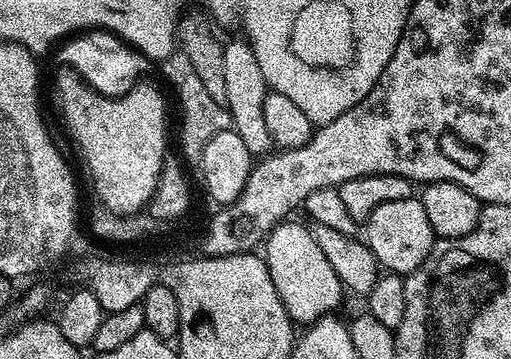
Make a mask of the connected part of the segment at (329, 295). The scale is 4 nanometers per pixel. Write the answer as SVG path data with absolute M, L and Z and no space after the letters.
M291 222L278 223L267 236L265 262L273 289L277 289L277 297L281 297L281 305L285 305L287 316L296 324L310 325L334 312L331 310L342 301L345 288L317 245L312 228Z

